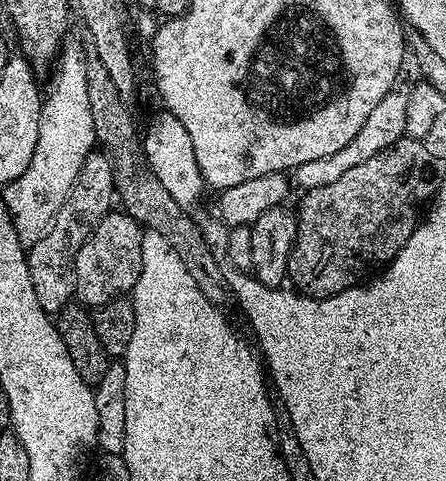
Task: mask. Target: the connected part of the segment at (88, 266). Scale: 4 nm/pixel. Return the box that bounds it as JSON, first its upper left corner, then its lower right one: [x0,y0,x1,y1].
[74,209,144,308]

